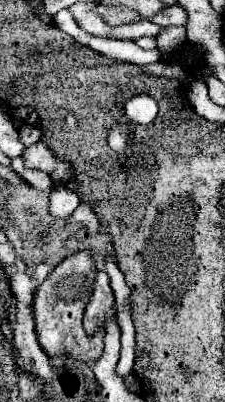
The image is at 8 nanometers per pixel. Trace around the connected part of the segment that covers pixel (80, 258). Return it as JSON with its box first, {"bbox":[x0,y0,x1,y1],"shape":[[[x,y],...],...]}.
{"bbox":[33,250,103,362],"shape":[[[81,250],[65,258],[61,264],[57,264],[55,270],[45,278],[45,282],[35,292],[33,298],[35,332],[39,344],[51,356],[61,356],[63,352],[69,352],[71,358],[91,362],[91,360],[99,360],[99,356],[103,354],[103,334],[89,338],[83,330],[83,312],[87,302],[91,300],[93,282],[97,274],[97,268],[93,264],[95,264],[93,250]]]}

